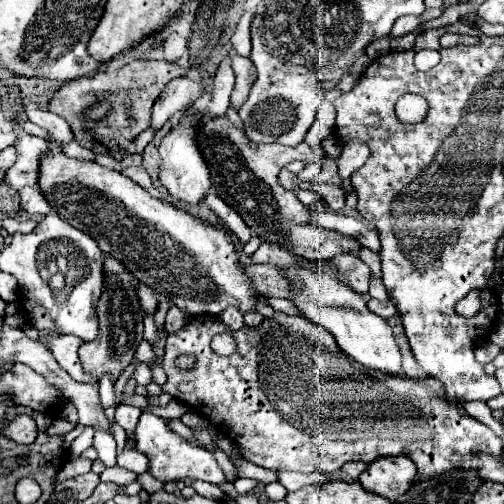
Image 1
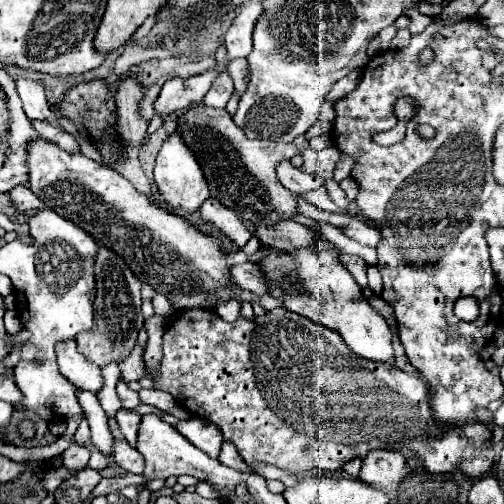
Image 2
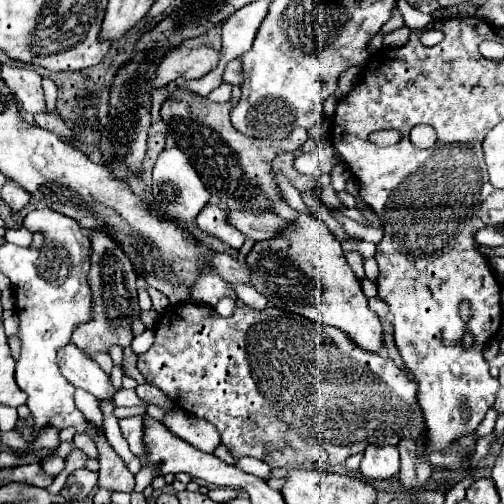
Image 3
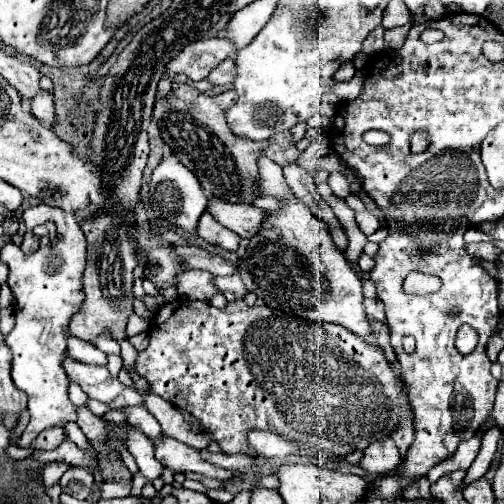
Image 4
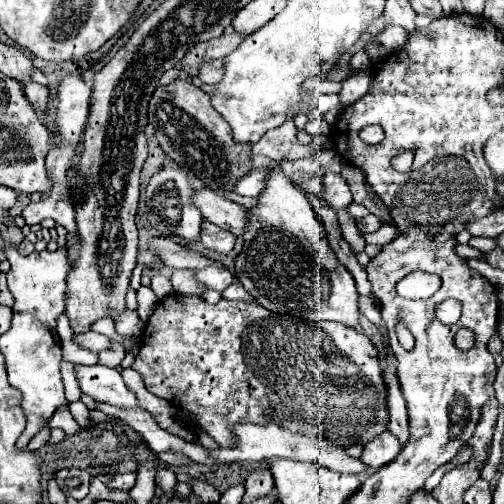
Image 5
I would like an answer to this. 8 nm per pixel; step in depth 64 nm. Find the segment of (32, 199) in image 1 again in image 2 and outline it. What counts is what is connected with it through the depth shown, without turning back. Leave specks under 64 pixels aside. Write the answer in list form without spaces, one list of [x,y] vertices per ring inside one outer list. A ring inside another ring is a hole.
[[[16,186],[14,190],[10,190],[10,196],[12,196],[12,202],[14,206],[20,210],[20,212],[36,212],[36,210],[42,210],[46,208],[44,202],[28,188],[28,186]]]

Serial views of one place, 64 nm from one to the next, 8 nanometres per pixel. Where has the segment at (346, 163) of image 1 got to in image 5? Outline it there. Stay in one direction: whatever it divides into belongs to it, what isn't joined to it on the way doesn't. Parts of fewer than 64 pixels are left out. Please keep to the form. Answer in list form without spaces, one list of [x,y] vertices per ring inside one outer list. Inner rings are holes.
[[[326,174],[324,176],[324,184],[326,184],[324,198],[334,210],[346,208],[352,202],[350,188],[348,188],[348,184],[344,182],[344,178],[340,174]]]

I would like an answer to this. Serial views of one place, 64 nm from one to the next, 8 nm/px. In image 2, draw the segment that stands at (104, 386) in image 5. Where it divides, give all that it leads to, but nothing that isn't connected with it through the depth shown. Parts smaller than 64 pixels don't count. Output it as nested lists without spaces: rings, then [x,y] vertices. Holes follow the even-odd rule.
[[[66,340],[56,344],[56,358],[60,372],[78,388],[98,394],[102,388],[102,372],[98,366],[86,362],[86,358],[76,350],[76,340]]]

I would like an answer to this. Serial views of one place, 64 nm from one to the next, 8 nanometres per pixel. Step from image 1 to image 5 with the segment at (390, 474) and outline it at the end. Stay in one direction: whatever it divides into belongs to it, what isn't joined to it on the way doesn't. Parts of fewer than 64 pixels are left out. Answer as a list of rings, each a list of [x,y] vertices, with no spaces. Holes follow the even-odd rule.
[[[382,432],[380,436],[376,436],[374,440],[370,440],[366,446],[364,446],[364,452],[362,452],[362,462],[372,468],[372,470],[378,470],[386,464],[390,464],[398,454],[400,454],[402,446],[398,442],[398,438],[392,434],[392,432]]]

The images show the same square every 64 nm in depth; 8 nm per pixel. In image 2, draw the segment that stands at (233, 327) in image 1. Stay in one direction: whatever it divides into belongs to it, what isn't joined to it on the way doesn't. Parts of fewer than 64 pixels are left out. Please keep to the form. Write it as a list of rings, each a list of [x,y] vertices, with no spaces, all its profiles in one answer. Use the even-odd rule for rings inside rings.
[[[230,300],[226,304],[220,304],[218,310],[216,310],[216,314],[222,320],[226,320],[226,322],[234,322],[240,316],[240,302],[238,300]]]

